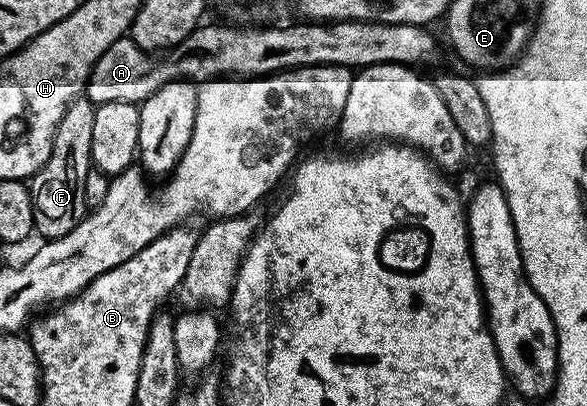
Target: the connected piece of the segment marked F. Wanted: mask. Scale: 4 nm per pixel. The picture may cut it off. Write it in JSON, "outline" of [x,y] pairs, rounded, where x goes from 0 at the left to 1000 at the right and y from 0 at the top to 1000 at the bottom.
{"outline":[[[143,234],[128,239],[95,313],[82,401],[75,401],[72,419],[49,438],[51,488],[58,502],[58,562],[66,586],[116,579],[116,569],[129,562],[150,522],[143,490],[143,441],[157,414],[153,374],[162,266]]]}

